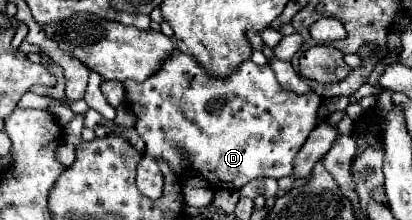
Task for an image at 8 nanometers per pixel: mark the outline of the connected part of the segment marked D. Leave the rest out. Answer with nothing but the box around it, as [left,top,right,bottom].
[124,53,322,199]

